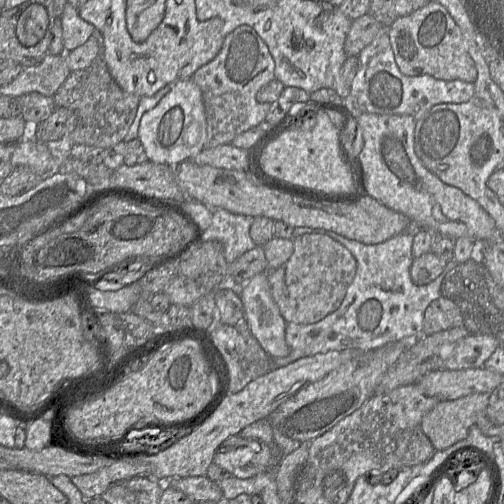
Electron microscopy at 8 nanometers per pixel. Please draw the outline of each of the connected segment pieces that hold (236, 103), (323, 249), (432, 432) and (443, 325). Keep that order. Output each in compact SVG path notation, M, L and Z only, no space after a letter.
M240 25L225 37L213 61L192 77L199 86L205 107L207 140L205 148L231 144L243 132L261 124L271 108L257 100L257 93L275 77L274 59L261 37L248 25Z
M303 234L293 239L293 245L290 259L265 273L272 297L286 322L313 324L340 307L355 277L357 261L347 248L327 235Z
M475 393L454 400L440 400L423 416L420 427L435 450L444 450L467 437L470 427L481 415L486 414L489 394Z
M442 295L430 302L424 312L422 334L433 334L463 326L463 317L458 306Z

